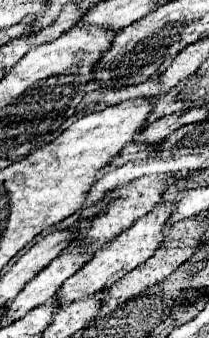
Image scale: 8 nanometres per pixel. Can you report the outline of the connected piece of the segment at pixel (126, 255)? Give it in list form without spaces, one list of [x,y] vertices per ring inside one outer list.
[[[172,202],[158,204],[150,214],[140,218],[130,230],[124,230],[122,234],[118,234],[118,238],[114,238],[110,244],[106,244],[102,250],[98,250],[98,254],[94,254],[94,258],[78,274],[74,274],[72,278],[68,278],[64,282],[64,286],[56,294],[56,298],[62,298],[62,304],[64,304],[64,302],[72,302],[72,300],[90,296],[94,292],[110,288],[114,282],[118,282],[122,276],[126,276],[130,270],[142,266],[158,250],[160,236],[168,228],[166,222],[174,210],[176,210],[176,206]]]

